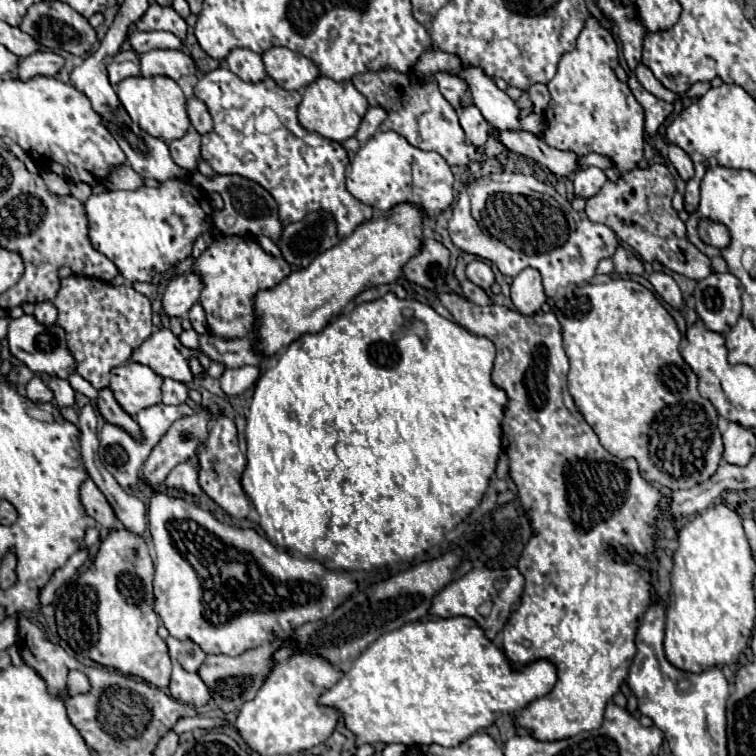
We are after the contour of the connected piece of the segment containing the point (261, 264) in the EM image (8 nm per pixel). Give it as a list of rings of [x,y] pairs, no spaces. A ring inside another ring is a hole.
[[[250,235],[218,237],[194,263],[192,273],[202,281],[200,305],[204,307],[208,329],[224,339],[246,337],[252,327],[254,297],[260,289],[272,289],[290,275],[290,265],[282,257],[266,253]]]

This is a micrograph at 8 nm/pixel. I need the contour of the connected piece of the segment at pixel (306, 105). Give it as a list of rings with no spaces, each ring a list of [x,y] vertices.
[[[318,77],[314,83],[310,83],[304,89],[302,103],[298,105],[298,121],[304,129],[320,133],[330,141],[342,143],[356,135],[366,109],[368,109],[368,101],[364,99],[364,95],[356,91],[352,83],[336,83],[328,77]]]

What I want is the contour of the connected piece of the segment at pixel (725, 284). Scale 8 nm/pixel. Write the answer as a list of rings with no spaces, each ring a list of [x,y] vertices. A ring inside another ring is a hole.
[[[712,273],[694,289],[696,313],[706,329],[726,335],[742,311],[742,287],[732,273]]]

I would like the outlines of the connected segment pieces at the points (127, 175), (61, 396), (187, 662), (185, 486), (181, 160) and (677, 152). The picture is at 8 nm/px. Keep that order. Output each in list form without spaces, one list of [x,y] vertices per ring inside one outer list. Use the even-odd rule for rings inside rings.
[[[124,165],[112,169],[112,175],[104,181],[104,185],[108,189],[140,189],[144,187],[144,179],[136,171],[132,171],[130,165]]]
[[[48,377],[46,385],[54,393],[54,403],[58,407],[72,407],[74,405],[74,389],[70,387],[70,383],[66,379]]]
[[[174,637],[166,639],[170,655],[176,657],[176,661],[190,673],[198,673],[202,661],[204,661],[204,651],[200,651],[200,647],[196,647],[196,643],[188,643],[188,641],[180,641]]]
[[[194,455],[192,459],[176,465],[168,477],[164,479],[164,487],[166,489],[178,489],[186,495],[202,495],[202,487],[198,483],[198,475],[200,475],[200,463],[198,463],[198,455]]]
[[[190,129],[182,139],[172,141],[170,153],[172,159],[186,171],[196,171],[198,167],[198,159],[200,159],[200,143],[202,143],[202,135],[196,129]]]
[[[670,145],[668,157],[670,157],[672,165],[676,167],[676,171],[680,173],[680,177],[682,177],[684,181],[688,181],[688,179],[694,177],[694,163],[692,163],[692,159],[688,157],[688,153],[686,153],[682,147]]]

